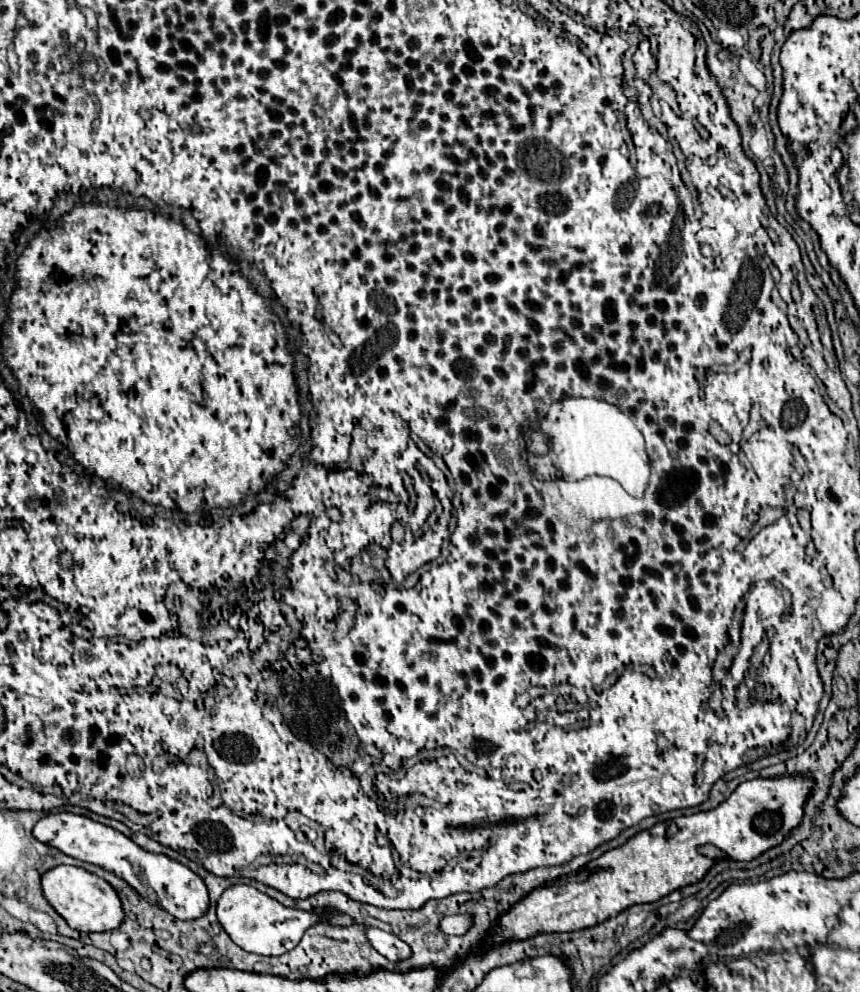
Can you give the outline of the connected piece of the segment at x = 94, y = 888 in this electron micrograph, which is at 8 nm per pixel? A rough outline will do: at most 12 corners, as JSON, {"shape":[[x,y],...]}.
{"shape":[[79,866],[41,876],[45,900],[79,932],[123,920],[117,892]]}

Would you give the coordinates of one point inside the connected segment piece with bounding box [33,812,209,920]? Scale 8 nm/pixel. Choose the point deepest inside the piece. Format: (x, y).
(162, 881)

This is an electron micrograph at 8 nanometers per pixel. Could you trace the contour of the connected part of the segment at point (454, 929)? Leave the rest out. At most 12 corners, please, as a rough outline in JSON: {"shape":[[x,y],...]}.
{"shape":[[471,914],[445,916],[441,930],[463,936],[473,924]]}

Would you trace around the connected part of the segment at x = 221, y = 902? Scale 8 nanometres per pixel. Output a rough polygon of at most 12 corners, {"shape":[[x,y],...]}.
{"shape":[[229,886],[217,918],[239,948],[281,956],[323,916]]}

